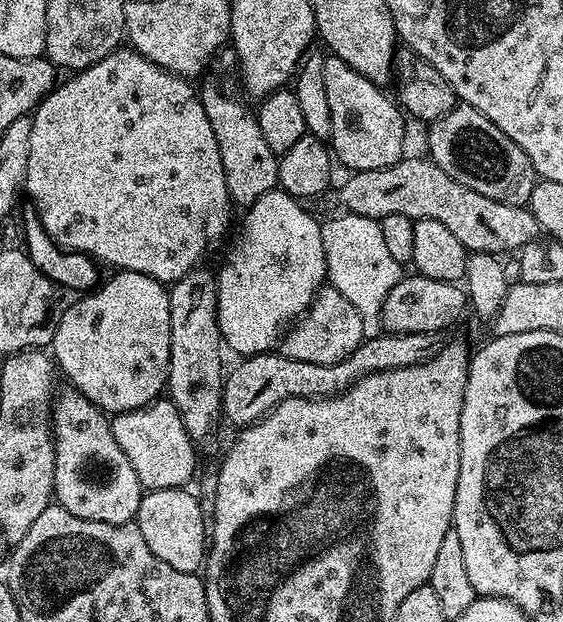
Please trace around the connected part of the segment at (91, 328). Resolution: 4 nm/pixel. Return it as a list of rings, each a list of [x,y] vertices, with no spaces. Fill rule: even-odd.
[[[123,270],[115,275],[115,278],[108,279],[106,283],[103,281],[97,289],[79,297],[63,311],[62,317],[57,319],[52,343],[52,357],[57,369],[66,373],[70,381],[67,383],[110,416],[144,406],[166,390],[170,355],[169,289],[140,272]]]

